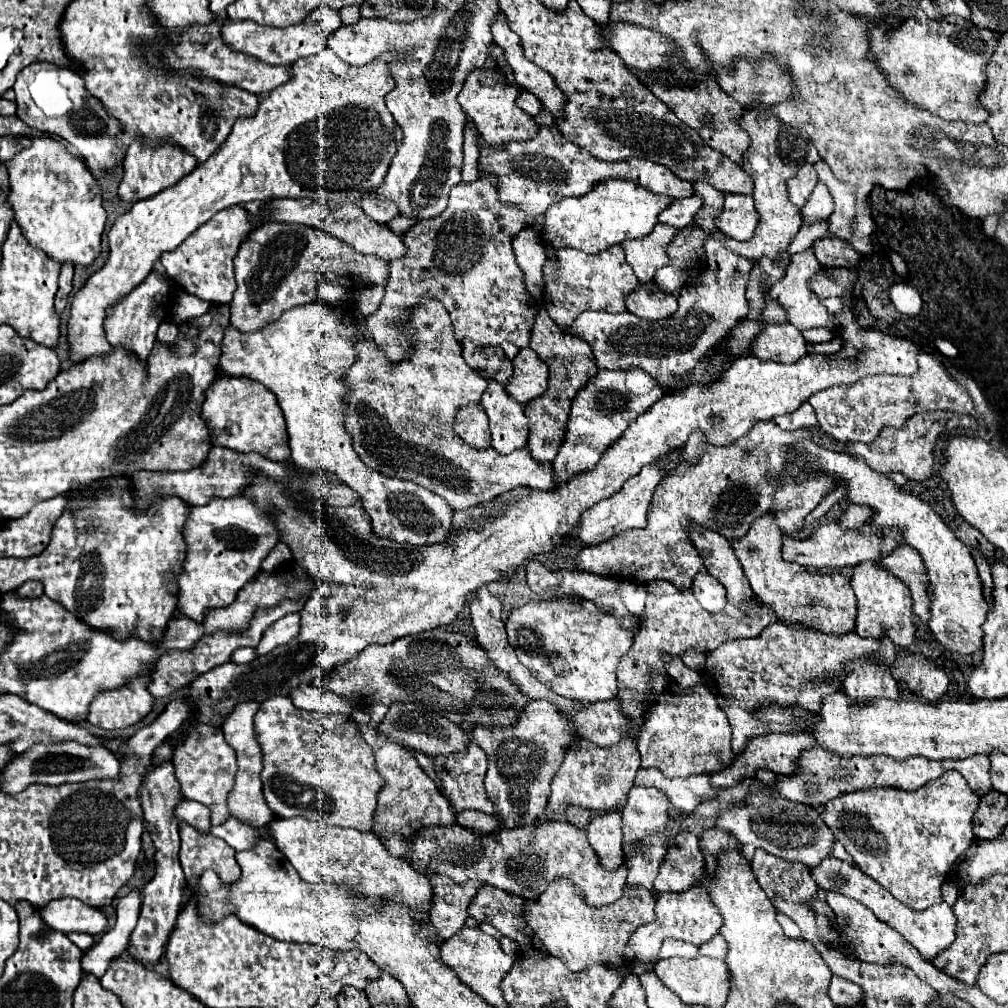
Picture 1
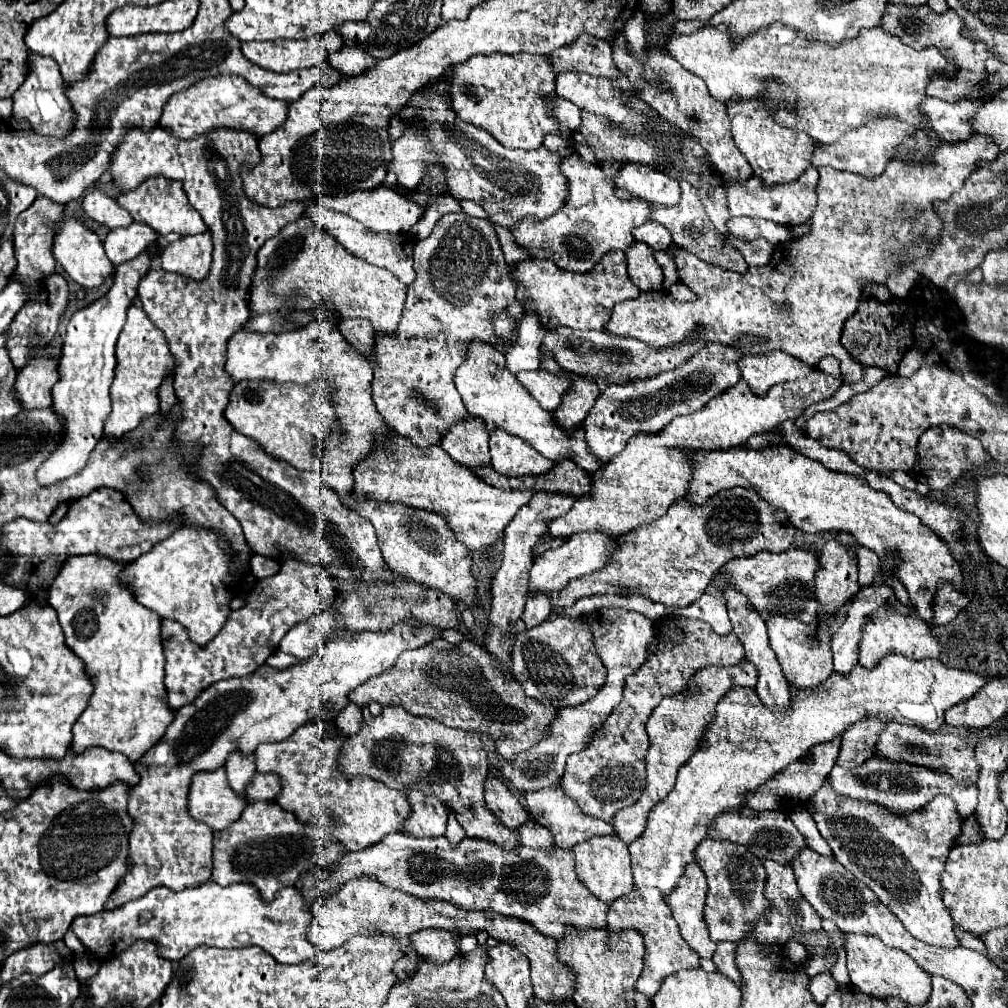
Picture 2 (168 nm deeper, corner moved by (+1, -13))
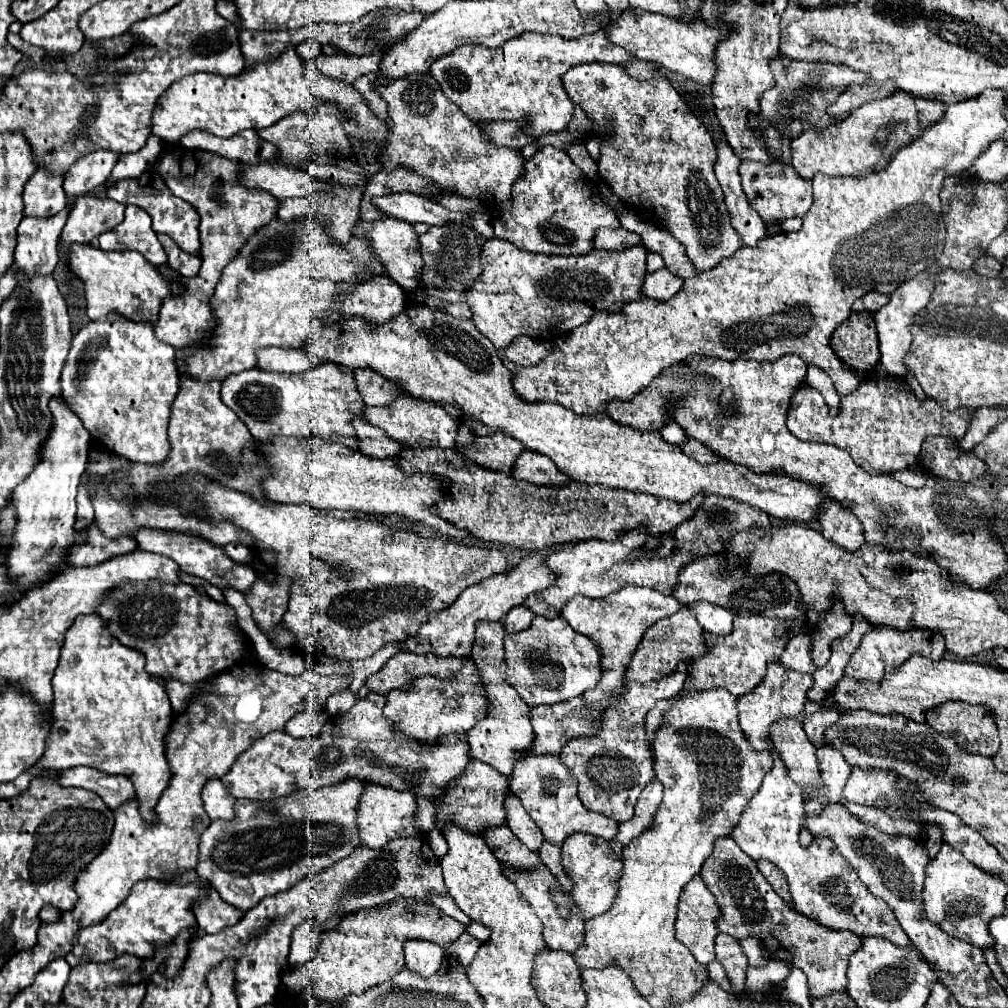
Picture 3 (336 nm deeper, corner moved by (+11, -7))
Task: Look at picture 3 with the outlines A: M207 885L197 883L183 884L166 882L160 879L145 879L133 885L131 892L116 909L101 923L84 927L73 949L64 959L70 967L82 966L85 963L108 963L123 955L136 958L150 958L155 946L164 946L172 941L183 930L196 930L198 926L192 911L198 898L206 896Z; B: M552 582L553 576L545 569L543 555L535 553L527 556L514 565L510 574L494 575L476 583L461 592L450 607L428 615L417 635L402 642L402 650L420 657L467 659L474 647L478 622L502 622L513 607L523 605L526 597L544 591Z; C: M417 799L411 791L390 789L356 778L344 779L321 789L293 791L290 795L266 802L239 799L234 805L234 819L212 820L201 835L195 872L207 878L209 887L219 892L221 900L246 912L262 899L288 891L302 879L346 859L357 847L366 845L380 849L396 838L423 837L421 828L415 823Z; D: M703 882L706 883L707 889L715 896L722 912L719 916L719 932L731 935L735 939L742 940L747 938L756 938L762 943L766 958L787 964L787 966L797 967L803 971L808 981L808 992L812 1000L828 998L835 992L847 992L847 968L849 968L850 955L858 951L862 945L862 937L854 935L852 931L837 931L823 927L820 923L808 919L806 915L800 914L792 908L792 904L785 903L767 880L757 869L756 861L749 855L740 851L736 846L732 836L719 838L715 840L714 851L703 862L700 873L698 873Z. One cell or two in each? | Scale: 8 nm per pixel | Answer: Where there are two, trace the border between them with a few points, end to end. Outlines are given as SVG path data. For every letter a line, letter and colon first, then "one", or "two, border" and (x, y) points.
A: one
B: one
C: two, border (366, 782), (356, 810), (356, 824), (362, 844)
D: one

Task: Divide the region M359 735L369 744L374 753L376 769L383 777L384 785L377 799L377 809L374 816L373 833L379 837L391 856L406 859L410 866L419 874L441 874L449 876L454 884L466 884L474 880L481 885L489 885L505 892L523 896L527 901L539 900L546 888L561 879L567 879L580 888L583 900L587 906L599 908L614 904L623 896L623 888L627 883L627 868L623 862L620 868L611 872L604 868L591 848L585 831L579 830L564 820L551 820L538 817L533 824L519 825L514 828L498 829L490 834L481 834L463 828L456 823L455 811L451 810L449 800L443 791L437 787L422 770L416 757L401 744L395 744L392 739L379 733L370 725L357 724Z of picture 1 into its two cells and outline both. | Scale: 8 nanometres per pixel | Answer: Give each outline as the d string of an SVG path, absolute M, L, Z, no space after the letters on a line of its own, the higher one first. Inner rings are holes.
M359 723L357 726L359 735L374 753L376 769L384 780L382 790L378 794L372 832L379 837L391 856L403 858L406 851L410 850L409 844L413 835L421 828L454 824L457 813L451 810L452 806L443 791L437 787L435 780L425 774L416 757L407 748L395 744L392 739L370 725Z
M538 817L533 824L498 829L490 834L471 831L458 823L428 826L413 835L409 849L403 859L419 874L449 876L456 885L474 880L481 885L523 896L527 901L539 900L550 884L567 879L580 888L587 906L599 908L622 898L627 883L625 863L614 872L604 868L585 831L564 820Z

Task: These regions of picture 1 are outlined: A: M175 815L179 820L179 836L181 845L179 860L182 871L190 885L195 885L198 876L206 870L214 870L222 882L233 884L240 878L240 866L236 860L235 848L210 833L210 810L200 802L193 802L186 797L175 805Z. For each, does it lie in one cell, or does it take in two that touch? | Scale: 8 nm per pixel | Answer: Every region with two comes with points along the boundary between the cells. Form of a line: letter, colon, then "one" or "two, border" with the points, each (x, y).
A: two, border (179, 823), (185, 822), (203, 834), (209, 833)

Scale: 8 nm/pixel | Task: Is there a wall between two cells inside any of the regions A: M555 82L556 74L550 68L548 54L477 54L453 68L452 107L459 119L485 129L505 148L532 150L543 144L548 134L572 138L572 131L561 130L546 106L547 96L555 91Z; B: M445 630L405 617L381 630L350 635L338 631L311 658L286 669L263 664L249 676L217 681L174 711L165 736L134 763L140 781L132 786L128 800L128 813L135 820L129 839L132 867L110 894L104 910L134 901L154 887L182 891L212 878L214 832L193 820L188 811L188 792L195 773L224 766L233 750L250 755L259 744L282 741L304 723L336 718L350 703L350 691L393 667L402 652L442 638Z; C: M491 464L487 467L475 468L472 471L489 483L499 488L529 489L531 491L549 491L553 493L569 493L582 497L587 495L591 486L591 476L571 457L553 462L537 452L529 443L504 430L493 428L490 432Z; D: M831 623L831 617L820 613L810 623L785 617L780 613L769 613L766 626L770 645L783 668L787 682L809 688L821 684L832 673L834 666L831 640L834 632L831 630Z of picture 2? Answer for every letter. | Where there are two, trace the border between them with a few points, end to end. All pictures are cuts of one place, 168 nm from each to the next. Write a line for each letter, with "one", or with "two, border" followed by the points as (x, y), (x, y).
A: one
B: one
C: two, border (554, 462), (550, 468), (538, 475), (527, 474), (513, 477), (497, 473), (490, 465)
D: one

